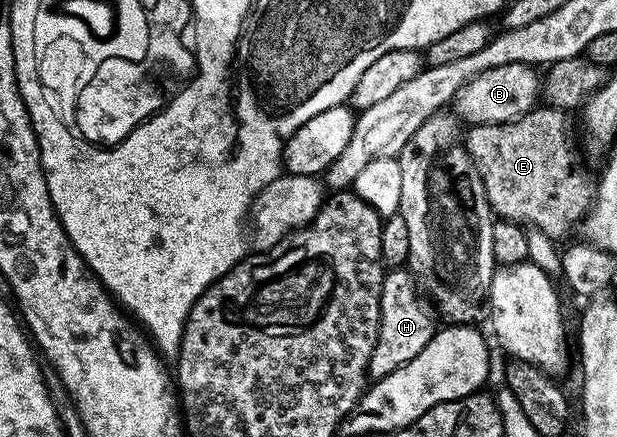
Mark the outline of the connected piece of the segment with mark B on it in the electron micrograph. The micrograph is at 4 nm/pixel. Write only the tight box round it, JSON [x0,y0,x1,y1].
[453,63,541,126]

